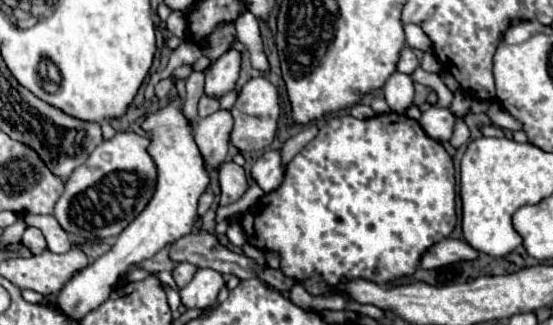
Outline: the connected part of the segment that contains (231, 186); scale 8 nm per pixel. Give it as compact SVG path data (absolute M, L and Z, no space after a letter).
M233 161L223 163L219 167L219 185L221 185L221 205L235 203L249 189L243 167L239 167Z

